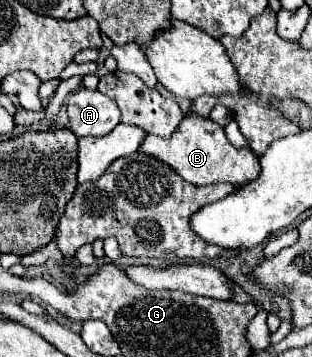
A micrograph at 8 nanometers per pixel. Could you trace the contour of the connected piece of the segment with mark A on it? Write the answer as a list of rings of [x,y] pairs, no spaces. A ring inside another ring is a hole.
[[[77,88],[67,98],[67,116],[71,132],[81,136],[105,136],[119,124],[117,104],[99,90]]]

